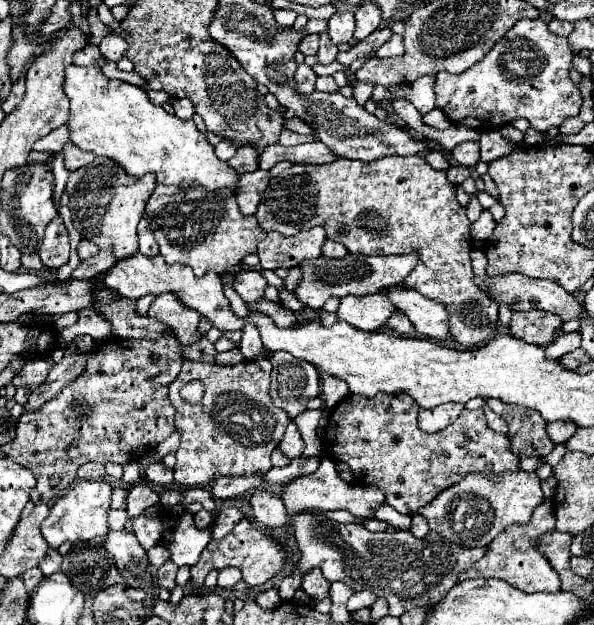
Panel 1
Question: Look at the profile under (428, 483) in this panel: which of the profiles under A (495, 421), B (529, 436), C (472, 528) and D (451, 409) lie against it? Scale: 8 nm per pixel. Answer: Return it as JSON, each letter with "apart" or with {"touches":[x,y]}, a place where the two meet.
{"A":{"touches":[489,426]},"B":{"touches":[509,447]},"C":{"touches":[462,479]},"D":{"touches":[436,431]}}

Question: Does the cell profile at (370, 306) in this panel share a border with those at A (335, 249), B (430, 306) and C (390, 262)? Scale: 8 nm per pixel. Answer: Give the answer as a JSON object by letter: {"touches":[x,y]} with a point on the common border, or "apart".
{"A":"apart","B":{"touches":[390,300]},"C":{"touches":[365,295]}}

